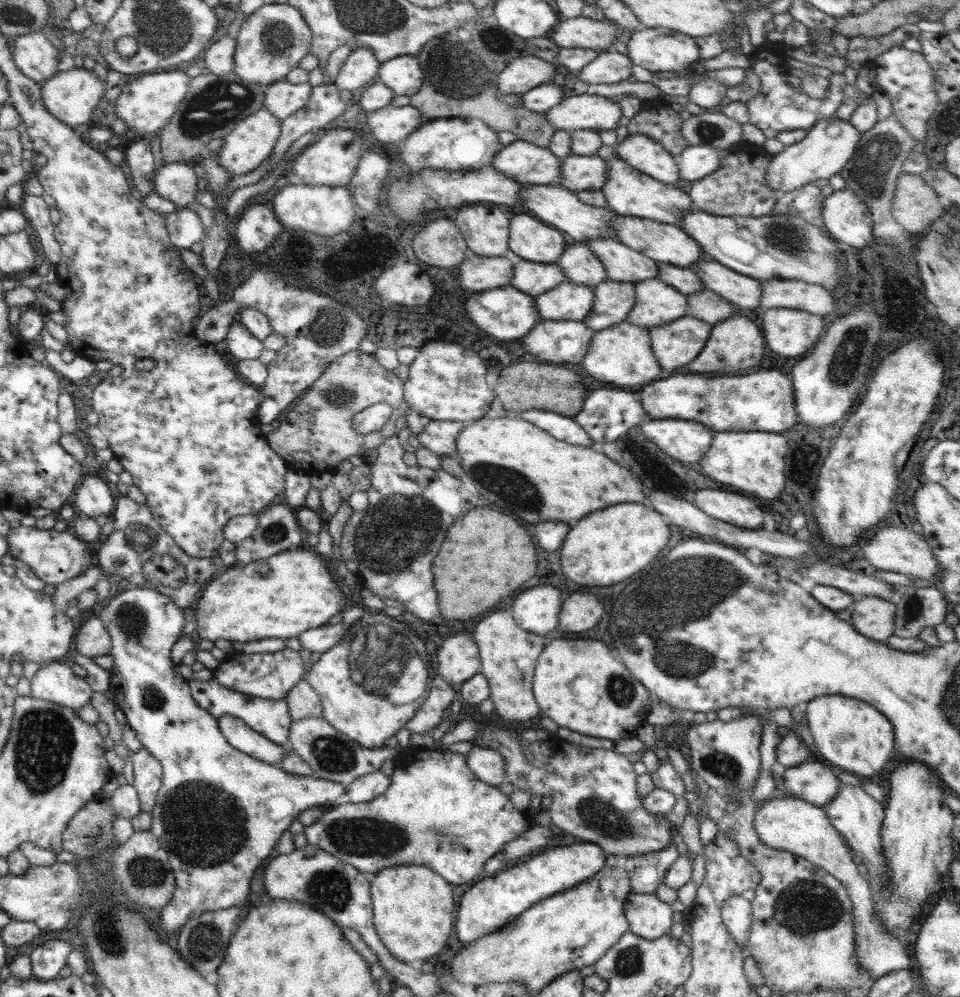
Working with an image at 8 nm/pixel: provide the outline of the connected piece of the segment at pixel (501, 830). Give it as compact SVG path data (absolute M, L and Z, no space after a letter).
M420 748L402 753L397 761L395 761L395 769L391 776L392 784L388 786L384 794L370 801L350 803L342 800L333 805L333 808L330 808L328 812L326 811L324 816L316 821L313 826L306 826L304 828L303 832L307 838L308 845L316 846L318 849L326 851L326 853L335 858L342 859L344 863L350 864L350 866L362 873L366 872L374 875L380 870L402 865L424 866L430 868L432 871L436 871L436 874L440 874L440 876L445 878L453 887L458 886L458 884L469 884L470 880L474 880L478 874L482 874L487 860L498 854L498 852L508 844L507 842L518 838L522 832L530 830L530 828L534 826L534 820L532 812L518 812L509 796L503 794L499 786L494 787L493 785L482 782L482 780L466 766L466 759L466 755L456 752L455 749L451 752L448 749L436 750Z

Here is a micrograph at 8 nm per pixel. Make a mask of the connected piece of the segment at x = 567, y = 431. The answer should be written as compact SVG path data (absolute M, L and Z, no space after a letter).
M526 410L520 414L522 420L532 422L534 426L542 428L550 436L574 444L574 446L597 447L590 435L573 418L566 418L566 415L556 414L554 411Z

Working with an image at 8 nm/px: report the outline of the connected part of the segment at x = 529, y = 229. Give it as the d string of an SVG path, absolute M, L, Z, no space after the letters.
M526 214L510 219L508 244L519 259L548 264L556 264L568 246L561 230Z

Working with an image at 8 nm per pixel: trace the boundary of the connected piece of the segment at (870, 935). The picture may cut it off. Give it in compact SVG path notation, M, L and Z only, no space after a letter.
M779 794L764 802L754 818L754 832L764 846L772 850L790 852L798 858L820 866L826 874L837 878L847 890L853 904L854 944L856 944L859 967L872 980L876 980L891 971L899 971L910 966L910 958L906 953L904 942L890 936L877 915L876 892L870 888L869 882L860 876L858 866L853 862L851 850L836 828L826 818L824 810L810 805L810 802L798 796Z

